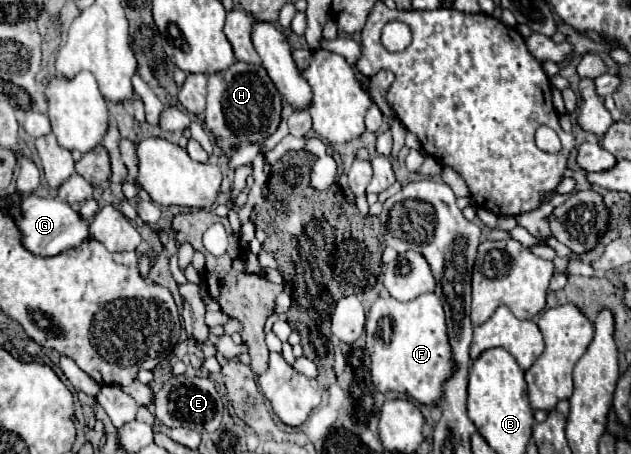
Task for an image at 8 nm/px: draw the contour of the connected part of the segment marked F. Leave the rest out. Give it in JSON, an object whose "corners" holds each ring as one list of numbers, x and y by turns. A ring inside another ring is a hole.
{"corners":[[435,292,421,294,409,302,379,296,369,308,365,332,371,356,371,380,379,392,405,392,423,404,439,400,443,380,451,376,453,364,443,306]]}

